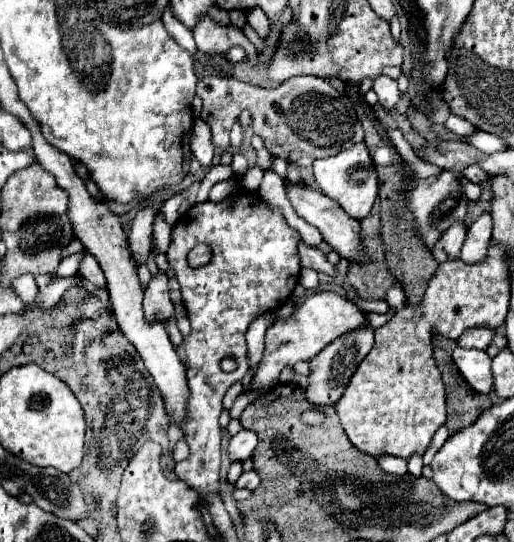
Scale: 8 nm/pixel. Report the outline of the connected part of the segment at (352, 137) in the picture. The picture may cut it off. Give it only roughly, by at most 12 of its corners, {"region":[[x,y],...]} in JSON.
{"region":[[204,77],[212,143],[244,109],[274,157],[300,167],[362,139],[348,95],[320,77],[272,91]]}

